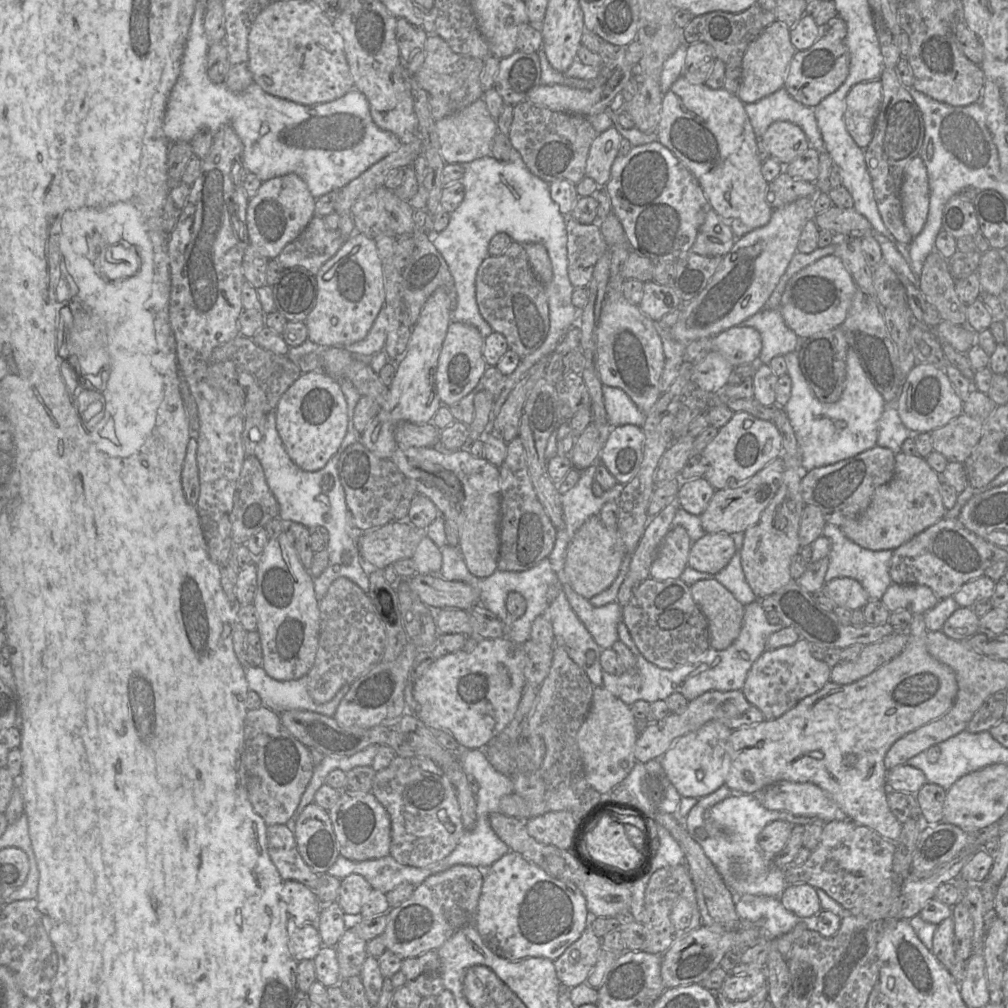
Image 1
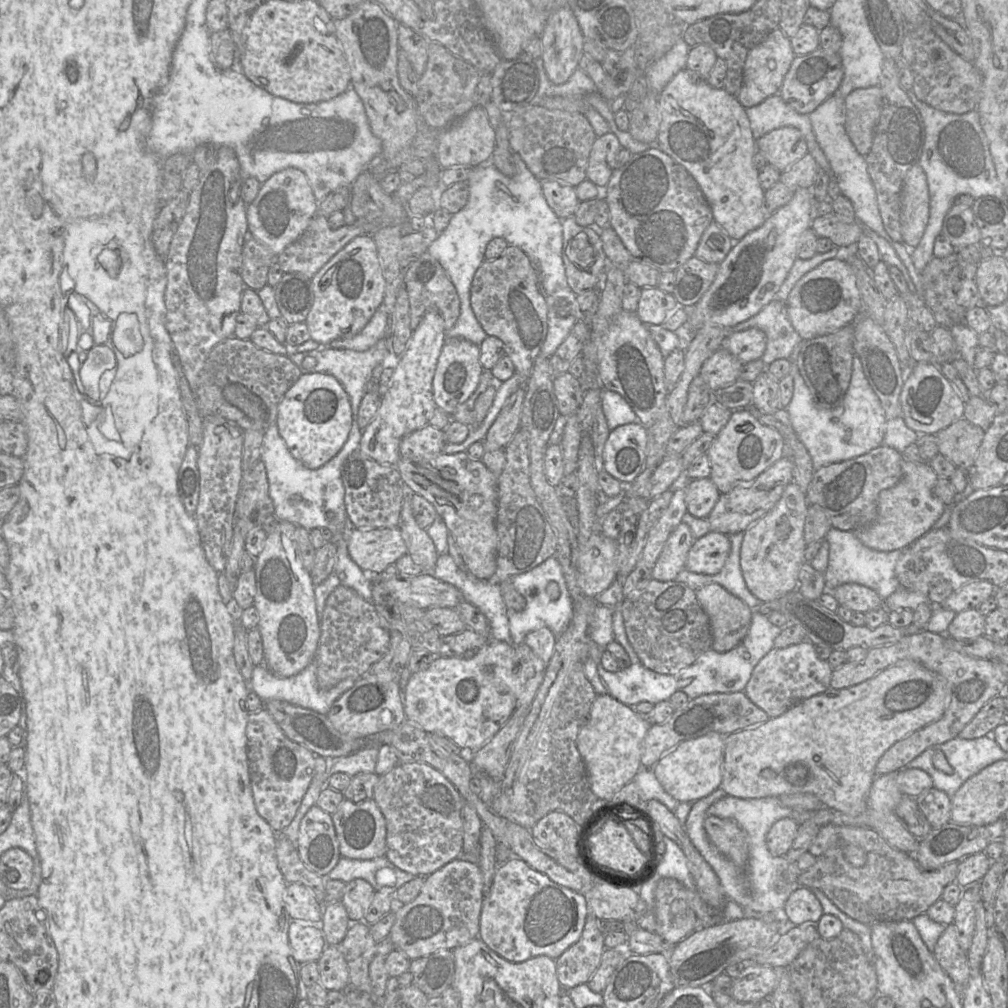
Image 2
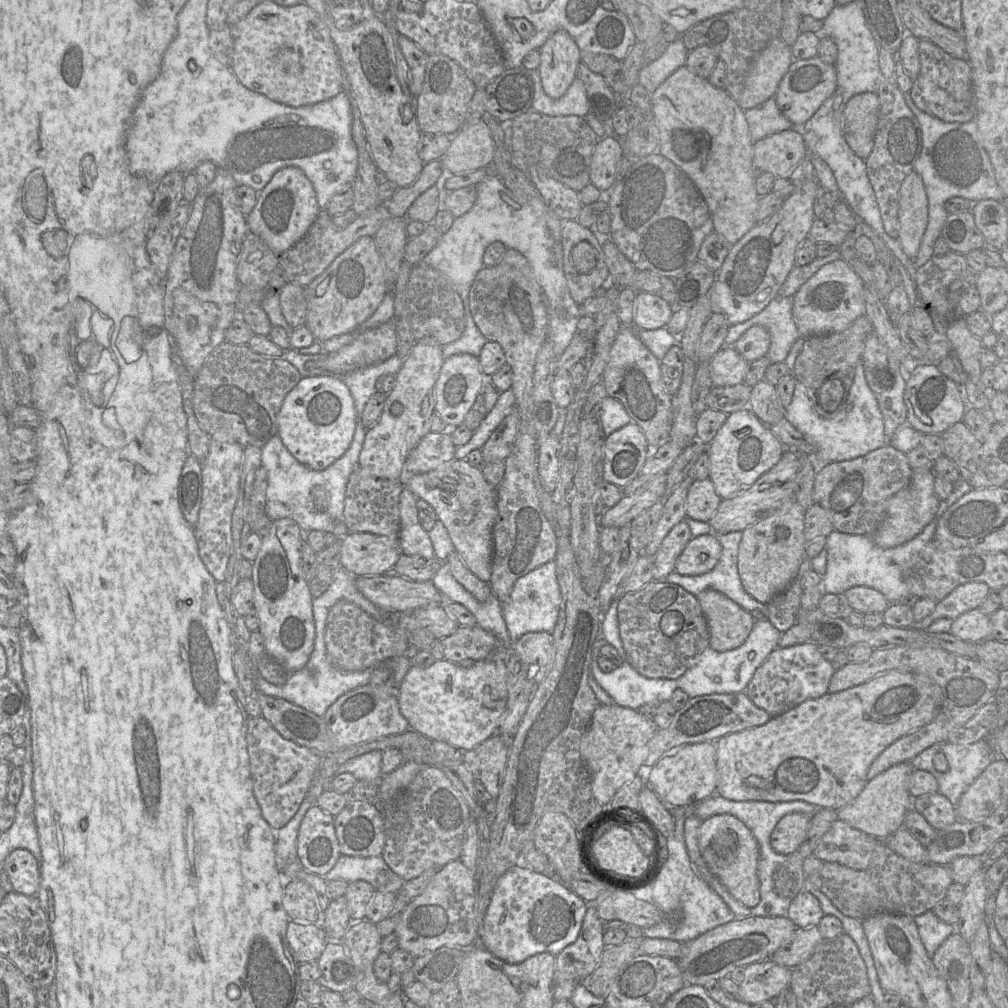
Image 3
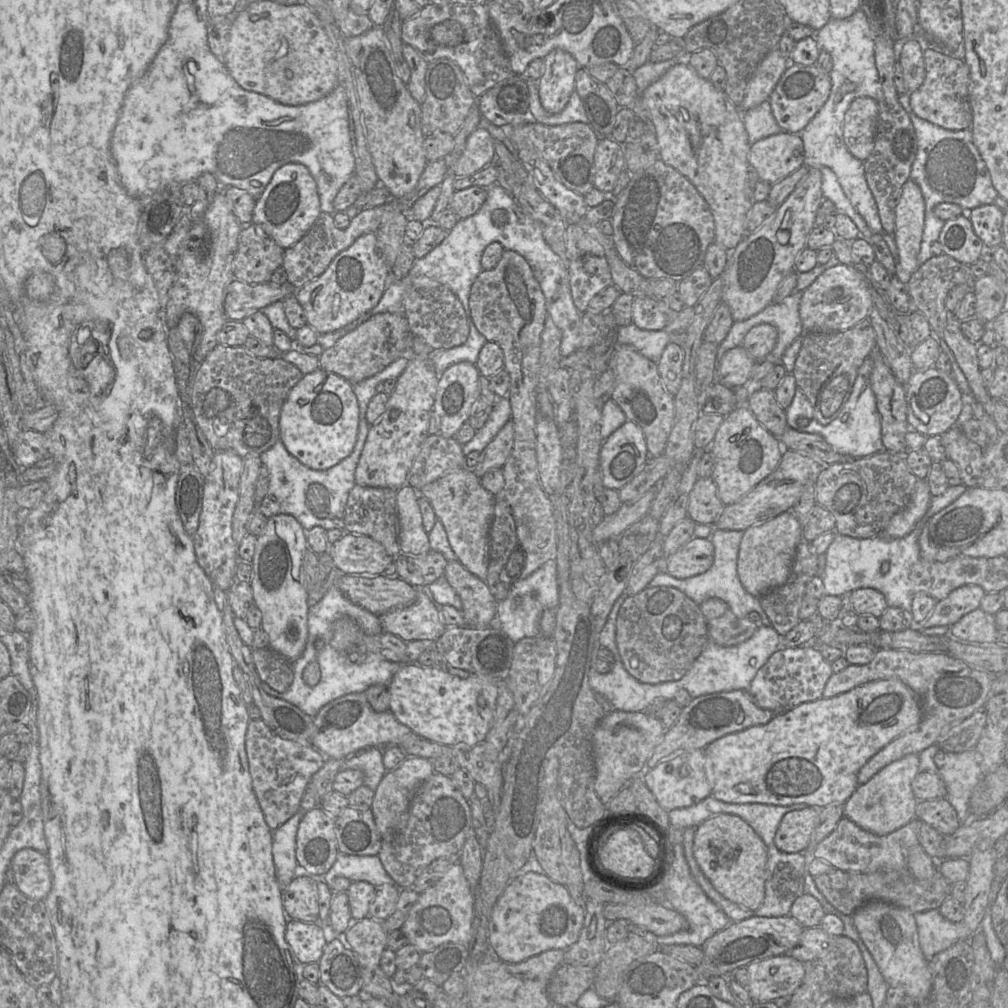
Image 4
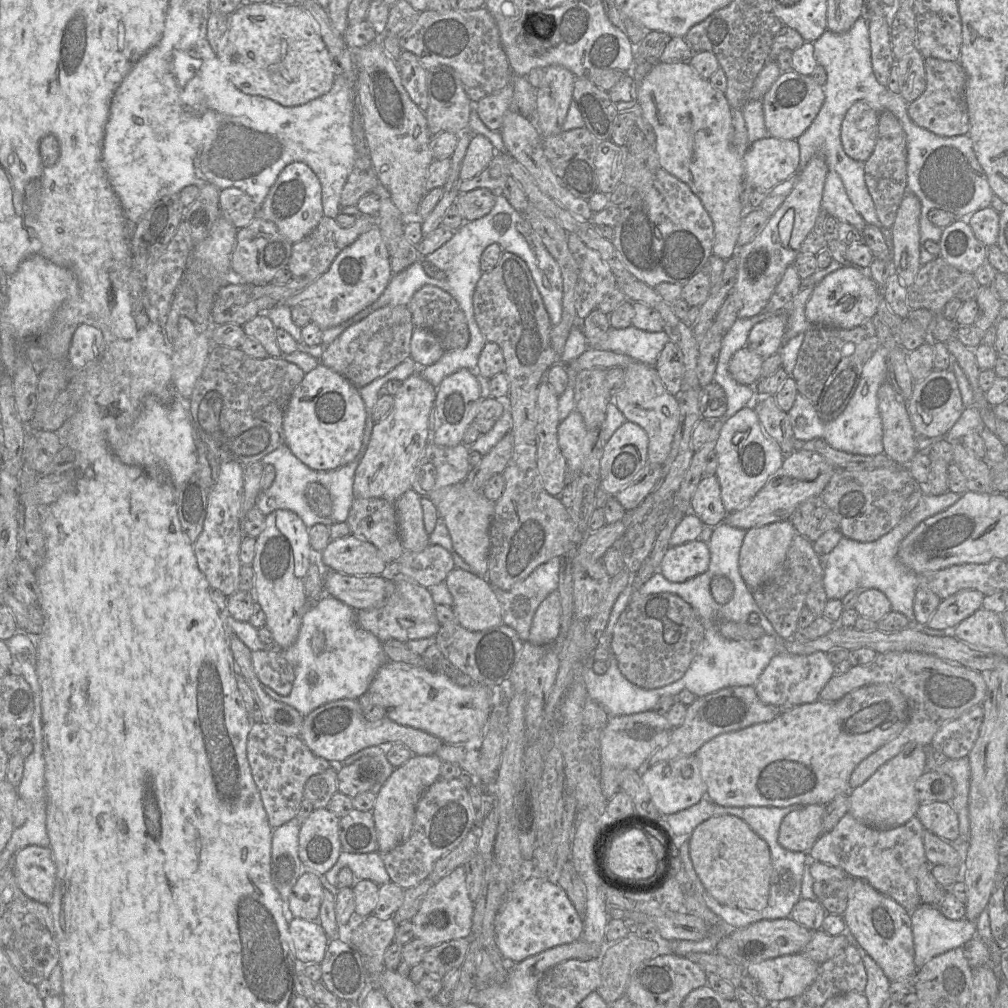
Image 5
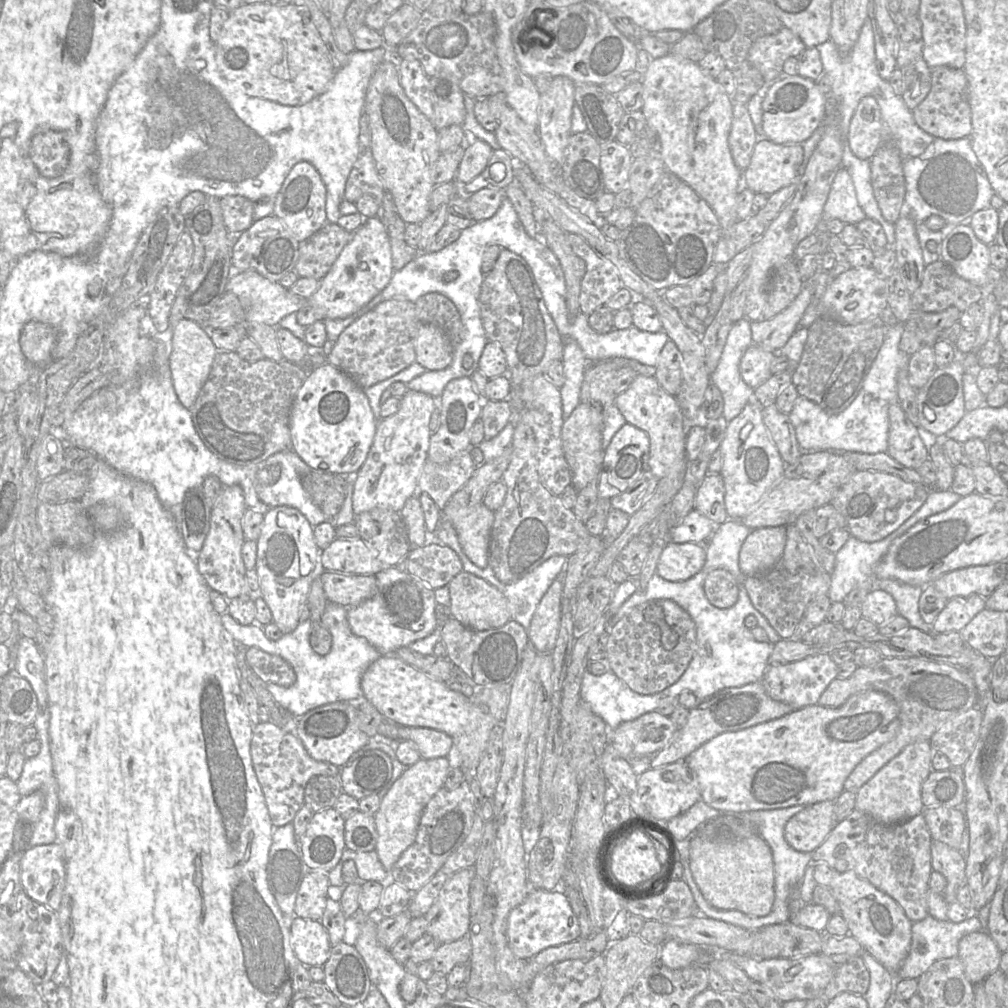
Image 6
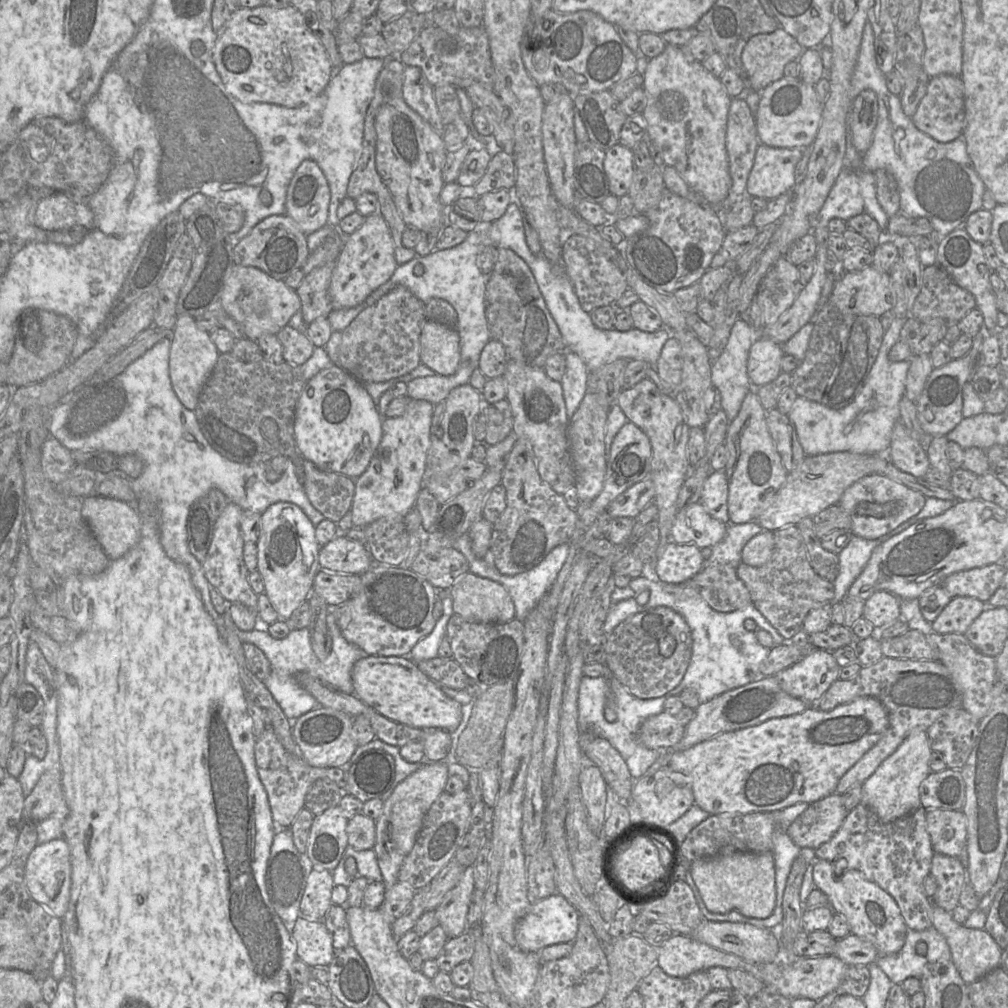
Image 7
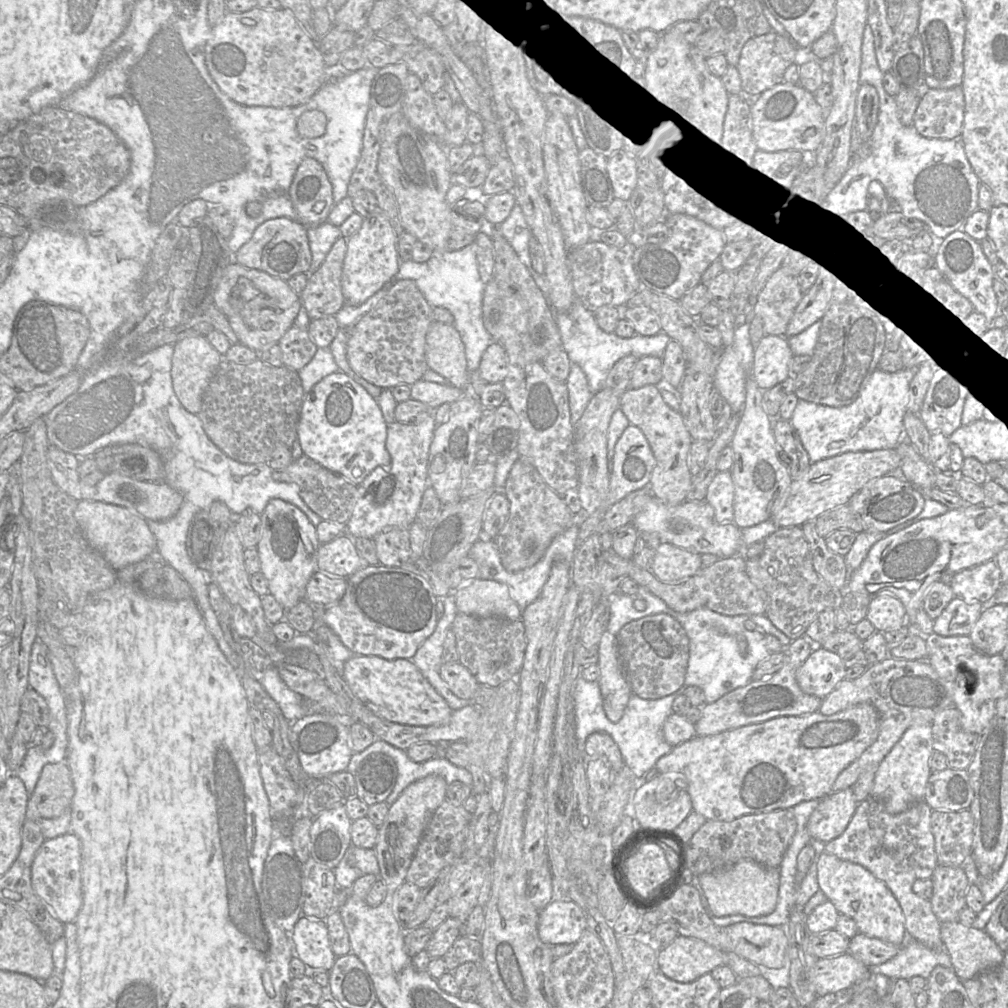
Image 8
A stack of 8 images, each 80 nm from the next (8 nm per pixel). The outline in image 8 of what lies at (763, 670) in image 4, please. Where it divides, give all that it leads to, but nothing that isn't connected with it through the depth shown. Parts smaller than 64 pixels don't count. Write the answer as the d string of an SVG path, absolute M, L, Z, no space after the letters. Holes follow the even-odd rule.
M815 645L798 668L796 681L803 692L823 700L845 679L845 674L846 667L838 654Z

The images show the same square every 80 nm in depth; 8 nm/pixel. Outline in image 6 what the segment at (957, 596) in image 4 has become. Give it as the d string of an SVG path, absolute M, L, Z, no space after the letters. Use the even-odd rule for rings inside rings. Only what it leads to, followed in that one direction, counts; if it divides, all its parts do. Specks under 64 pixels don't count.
M976 594L950 599L932 624L932 630L940 634L959 632L985 608L985 599Z

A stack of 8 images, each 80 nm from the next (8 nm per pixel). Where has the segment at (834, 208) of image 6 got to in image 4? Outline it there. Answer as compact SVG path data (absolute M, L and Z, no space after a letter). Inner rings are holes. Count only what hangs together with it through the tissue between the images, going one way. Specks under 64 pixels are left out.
M822 167L822 194L824 199L832 201L836 207L836 213L849 216L860 231L860 236L869 239L872 230L868 227L864 218L856 211L851 202L845 195L838 182L835 173L828 167Z

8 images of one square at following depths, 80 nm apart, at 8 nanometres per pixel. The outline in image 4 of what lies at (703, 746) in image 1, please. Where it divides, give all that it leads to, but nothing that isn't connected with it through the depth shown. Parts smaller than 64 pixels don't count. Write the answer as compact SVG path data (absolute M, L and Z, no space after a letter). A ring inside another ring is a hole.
M692 749L679 753L674 758L663 757L643 777L647 787L659 805L667 811L692 806L711 795L711 788L704 769L703 749Z

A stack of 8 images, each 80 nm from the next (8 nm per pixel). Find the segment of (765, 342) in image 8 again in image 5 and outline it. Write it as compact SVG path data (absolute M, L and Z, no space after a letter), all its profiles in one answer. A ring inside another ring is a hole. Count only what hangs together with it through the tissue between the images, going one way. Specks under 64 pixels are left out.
M745 346L733 354L729 362L729 373L742 385L755 386L761 379L763 359Z

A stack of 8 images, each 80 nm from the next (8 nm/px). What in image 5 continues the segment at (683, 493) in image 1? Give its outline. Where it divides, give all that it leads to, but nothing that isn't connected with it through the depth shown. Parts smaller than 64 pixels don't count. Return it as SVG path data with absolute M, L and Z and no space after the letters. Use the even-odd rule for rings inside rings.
M716 475L704 476L701 479L691 498L690 511L704 526L716 527L724 522L728 512L722 502L721 488Z

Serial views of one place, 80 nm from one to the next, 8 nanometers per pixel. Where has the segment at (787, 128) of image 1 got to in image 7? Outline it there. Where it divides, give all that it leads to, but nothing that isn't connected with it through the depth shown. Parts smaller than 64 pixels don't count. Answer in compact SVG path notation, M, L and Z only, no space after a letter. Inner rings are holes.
M759 143L747 180L747 194L771 200L790 192L795 187L795 168L802 156L802 148L775 148Z

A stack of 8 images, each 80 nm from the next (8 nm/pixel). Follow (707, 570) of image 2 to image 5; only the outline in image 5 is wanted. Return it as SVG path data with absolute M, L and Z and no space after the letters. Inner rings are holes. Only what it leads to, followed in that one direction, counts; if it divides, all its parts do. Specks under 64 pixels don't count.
M696 539L666 551L659 572L670 582L685 582L707 571L710 550L706 542Z

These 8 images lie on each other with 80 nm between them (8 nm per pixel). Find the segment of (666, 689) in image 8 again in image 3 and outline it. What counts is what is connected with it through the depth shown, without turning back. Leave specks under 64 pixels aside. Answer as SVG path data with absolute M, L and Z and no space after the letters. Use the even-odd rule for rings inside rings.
M652 580L639 591L622 596L618 605L618 626L629 663L646 678L677 679L710 647L708 622L697 596L674 583Z

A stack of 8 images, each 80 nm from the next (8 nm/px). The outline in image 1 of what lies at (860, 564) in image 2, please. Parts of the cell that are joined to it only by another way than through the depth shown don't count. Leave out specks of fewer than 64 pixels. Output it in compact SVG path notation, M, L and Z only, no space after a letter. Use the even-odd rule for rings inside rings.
M826 523L822 535L831 541L831 549L828 555L829 565L824 577L825 583L835 578L852 578L862 585L870 601L881 600L887 588L892 584L889 568L893 551L871 551L864 549L848 539L842 530L833 524Z

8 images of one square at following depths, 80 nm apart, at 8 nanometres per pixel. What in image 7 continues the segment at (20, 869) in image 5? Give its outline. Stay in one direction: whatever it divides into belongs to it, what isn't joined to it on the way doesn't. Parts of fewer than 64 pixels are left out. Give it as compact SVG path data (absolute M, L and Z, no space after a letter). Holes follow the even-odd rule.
M61 837L37 844L28 856L24 879L31 897L62 919L68 909L72 884L71 853L67 841Z

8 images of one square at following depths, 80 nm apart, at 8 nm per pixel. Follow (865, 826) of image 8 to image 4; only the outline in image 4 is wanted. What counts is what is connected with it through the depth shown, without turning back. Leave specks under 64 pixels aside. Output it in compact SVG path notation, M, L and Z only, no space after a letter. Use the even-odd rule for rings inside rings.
M842 817L836 828L815 846L811 857L827 861L832 867L842 871L862 874L874 873L880 868L905 869L908 868L908 850L919 844L918 834L922 822L915 817L898 830L878 836L860 828L847 817Z

